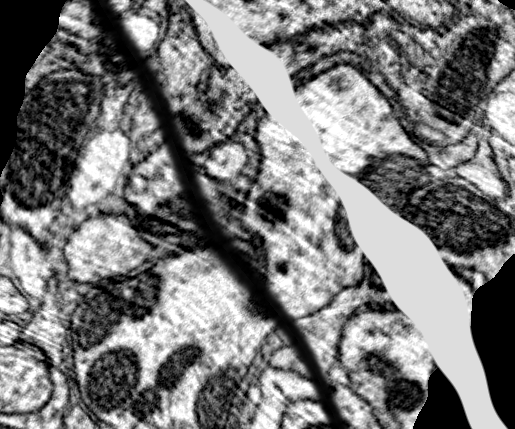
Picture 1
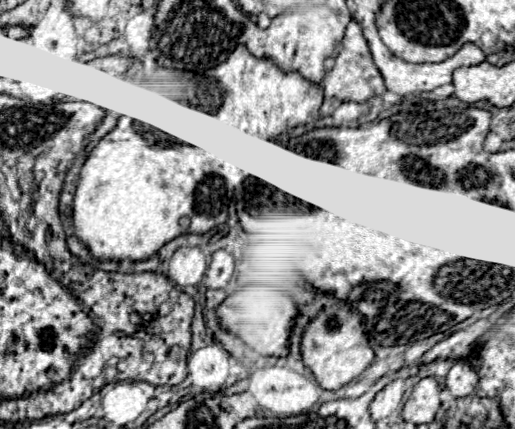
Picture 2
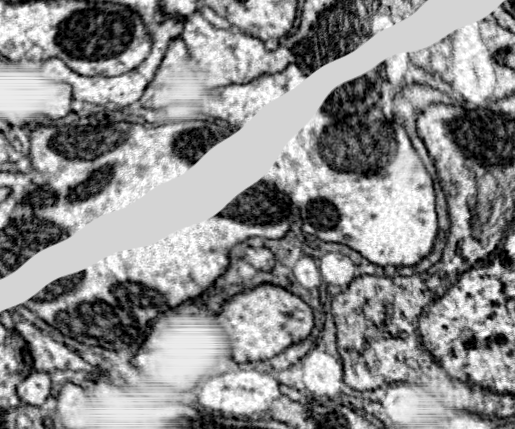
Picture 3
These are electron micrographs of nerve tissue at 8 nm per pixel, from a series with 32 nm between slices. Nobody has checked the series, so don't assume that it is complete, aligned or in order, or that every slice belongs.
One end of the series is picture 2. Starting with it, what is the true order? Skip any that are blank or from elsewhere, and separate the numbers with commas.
2, 3, 1

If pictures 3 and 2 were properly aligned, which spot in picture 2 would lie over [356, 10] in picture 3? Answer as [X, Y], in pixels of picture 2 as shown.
[173, 2]

